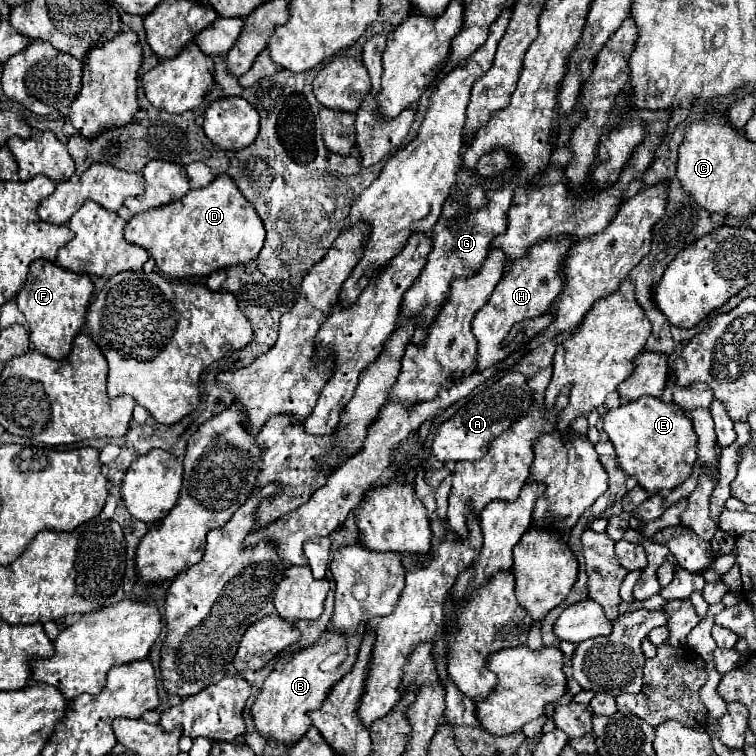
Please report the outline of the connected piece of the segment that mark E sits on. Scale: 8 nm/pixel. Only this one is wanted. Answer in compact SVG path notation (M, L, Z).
M642 396L624 406L610 408L604 416L604 432L618 454L622 470L634 476L648 492L672 490L694 470L698 438L692 422L676 404L666 404L654 396Z

